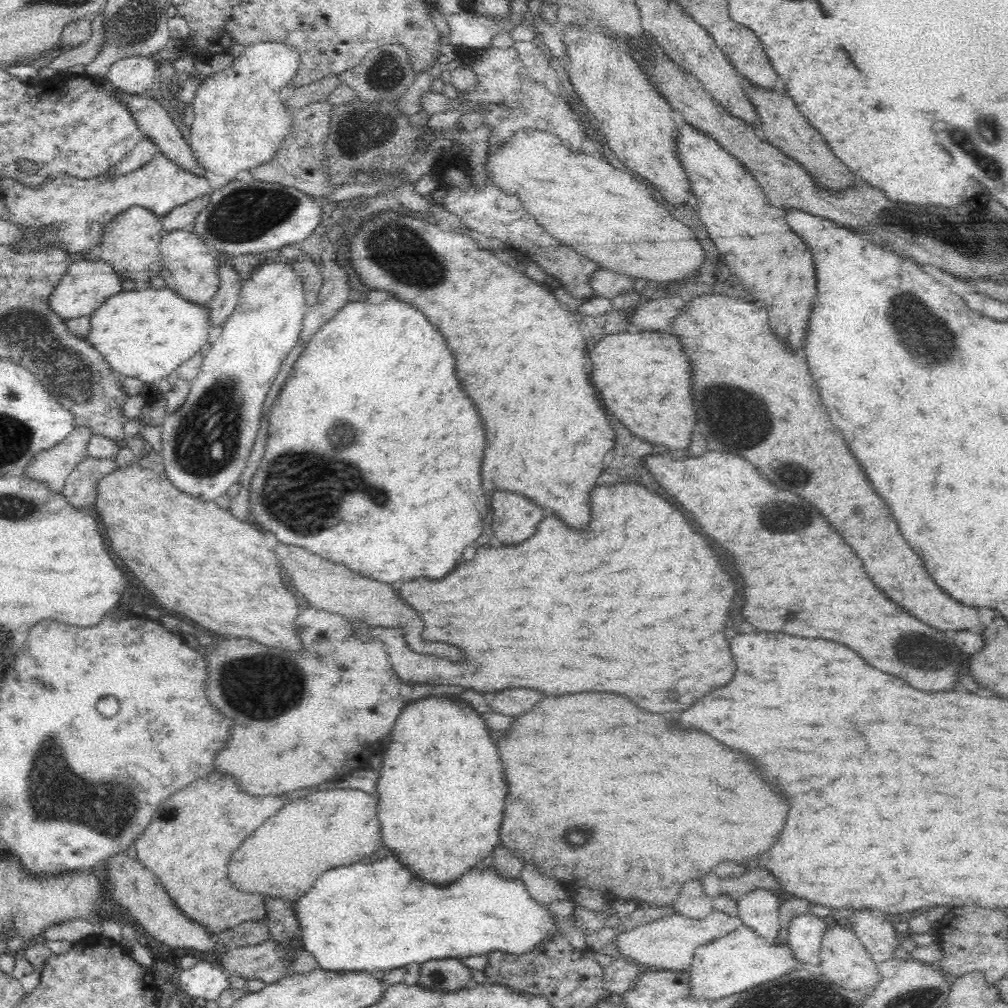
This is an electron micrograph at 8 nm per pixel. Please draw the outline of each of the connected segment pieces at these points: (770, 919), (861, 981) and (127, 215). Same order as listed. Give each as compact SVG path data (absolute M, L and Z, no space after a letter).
M766 889L747 892L737 901L738 916L744 925L754 929L768 943L774 943L780 932L778 916L782 901L778 892Z
M831 922L822 938L820 960L822 974L846 990L872 989L881 980L877 963L874 962L869 950L860 942L856 933L847 926L842 927Z
M134 205L114 217L101 234L101 260L108 262L114 271L124 280L132 280L137 286L149 286L157 276L161 275L161 241L163 226L160 219L150 209Z

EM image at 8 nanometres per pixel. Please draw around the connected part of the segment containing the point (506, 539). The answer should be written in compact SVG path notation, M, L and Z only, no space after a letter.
M496 492L492 496L492 529L504 546L528 540L544 520L544 510L528 498L512 492Z

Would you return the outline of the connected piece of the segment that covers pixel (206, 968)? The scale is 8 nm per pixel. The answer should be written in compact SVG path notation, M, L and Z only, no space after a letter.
M202 959L190 970L180 970L178 983L190 996L216 1001L224 990L231 989L229 976L215 962Z

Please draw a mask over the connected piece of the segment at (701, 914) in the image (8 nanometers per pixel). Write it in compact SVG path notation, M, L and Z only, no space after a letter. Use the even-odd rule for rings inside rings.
M696 879L682 886L673 906L675 912L700 920L712 912L713 898L706 895L702 883Z

